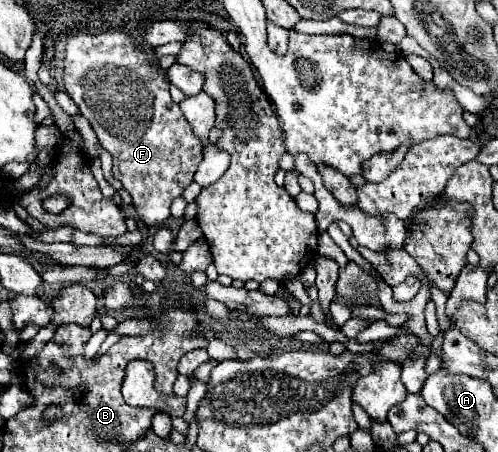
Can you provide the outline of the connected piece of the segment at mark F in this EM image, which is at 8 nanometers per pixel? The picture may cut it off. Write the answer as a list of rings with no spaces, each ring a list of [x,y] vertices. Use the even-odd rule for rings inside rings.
[[[106,30],[102,34],[74,34],[66,40],[64,58],[64,86],[66,94],[76,102],[80,114],[94,128],[100,144],[114,158],[114,178],[130,192],[134,210],[144,224],[162,224],[170,216],[174,198],[192,184],[194,172],[202,160],[204,142],[192,132],[180,106],[170,98],[164,72],[154,58],[154,50],[140,46],[134,36],[122,30]]]

